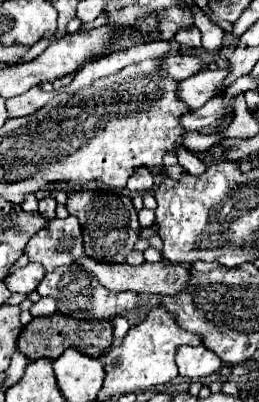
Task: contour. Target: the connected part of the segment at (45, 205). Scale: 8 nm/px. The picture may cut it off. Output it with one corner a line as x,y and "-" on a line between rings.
46,196
46,198
40,198
38,200
38,210
48,216
48,218
56,218
54,210
56,210
56,200
52,196

